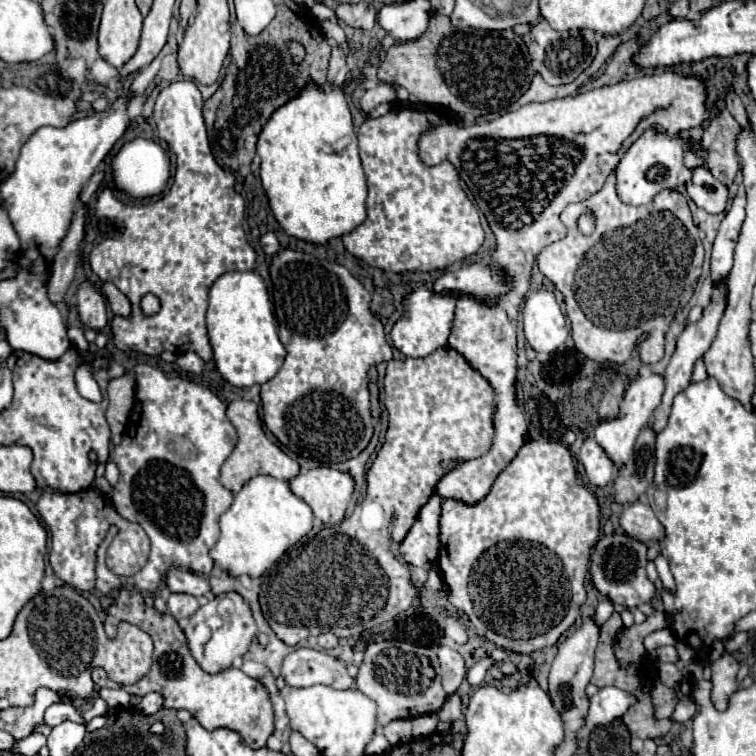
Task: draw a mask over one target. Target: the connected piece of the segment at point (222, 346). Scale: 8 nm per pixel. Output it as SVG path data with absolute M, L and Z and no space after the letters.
M226 272L212 284L206 328L216 370L232 386L244 388L268 382L286 358L286 348L278 340L266 284L256 272Z

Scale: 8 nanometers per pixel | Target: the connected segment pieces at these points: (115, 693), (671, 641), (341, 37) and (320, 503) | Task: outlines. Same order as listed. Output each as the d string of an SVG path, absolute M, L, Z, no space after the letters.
M100 688L98 696L108 704L110 710L120 710L120 708L132 708L130 704L130 694L122 688L110 690L110 688Z
M665 628L657 630L644 639L644 647L647 652L652 652L659 646L675 645L678 639L672 630Z
M324 20L320 22L319 26L327 39L332 40L337 44L342 44L347 40L343 29L338 24L332 23L329 20Z
M321 465L292 478L290 490L310 504L318 520L324 524L338 524L352 498L354 480L346 472Z

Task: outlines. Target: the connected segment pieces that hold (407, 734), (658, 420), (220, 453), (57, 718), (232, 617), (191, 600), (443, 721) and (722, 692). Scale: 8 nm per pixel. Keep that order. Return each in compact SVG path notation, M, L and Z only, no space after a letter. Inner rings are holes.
M392 720L388 726L384 726L384 736L390 740L392 746L408 742L412 738L412 722L406 720Z
M722 284L722 288L714 288L712 290L712 302L706 306L704 310L704 316L696 322L696 324L688 324L686 330L680 334L678 342L676 342L676 350L664 370L664 382L666 382L666 390L664 390L664 396L662 396L662 402L660 406L654 410L654 416L652 416L652 424L650 428L658 434L666 422L668 422L668 416L670 416L670 404L672 404L672 398L682 392L682 388L686 388L690 384L690 376L692 376L692 368L694 368L694 362L698 358L704 356L704 352L710 348L710 344L714 342L714 336L716 336L716 330L718 330L718 320L722 318L722 308L726 308L726 286Z
M138 364L134 374L136 402L122 442L112 450L112 462L120 470L112 506L122 518L146 530L152 550L146 566L138 574L128 578L116 576L104 562L106 548L118 532L112 526L96 552L96 588L102 594L122 586L156 592L162 576L172 566L208 576L214 566L210 548L220 536L218 518L232 504L232 492L220 484L220 466L238 440L234 426L226 418L226 404L208 388L191 380L168 378L156 366Z
M56 702L56 704L48 706L48 710L46 710L46 714L44 714L44 724L56 726L56 724L60 724L60 722L64 722L64 720L82 722L80 712L78 712L72 704L68 704L68 702Z
M226 592L222 596L216 596L214 600L210 600L208 604L204 604L192 618L190 618L190 624L188 628L184 630L186 638L188 638L188 648L194 656L194 660L202 666L202 670L210 672L210 674L216 674L216 672L222 672L226 668L232 666L234 658L236 656L242 656L248 652L250 648L250 642L254 640L256 636L256 624L254 624L254 618L252 618L252 612L250 612L250 606L244 602L244 598L236 592ZM224 598L228 598L234 608L228 610L228 612L218 612L216 610L216 618L212 618L212 604L220 604ZM202 628L210 628L210 638L204 640L202 638Z
M170 594L168 596L168 612L174 618L188 618L200 608L198 600L190 594Z
M456 694L448 696L446 704L438 710L438 716L440 716L440 724L437 725L437 732L441 734L448 733L448 730L452 728L452 722L456 718L460 718L460 710L462 710L462 704L460 704L460 698Z
M728 652L712 662L712 704L716 710L726 710L728 698L738 690L736 672L738 662Z

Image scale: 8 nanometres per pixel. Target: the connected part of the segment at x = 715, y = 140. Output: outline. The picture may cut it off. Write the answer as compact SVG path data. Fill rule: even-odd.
M718 102L718 108L720 114L712 118L708 128L704 128L704 136L700 140L702 146L708 150L708 158L702 160L688 152L686 166L688 168L706 166L716 180L730 186L740 170L740 156L736 152L736 136L740 134L740 126L724 108L722 102Z

